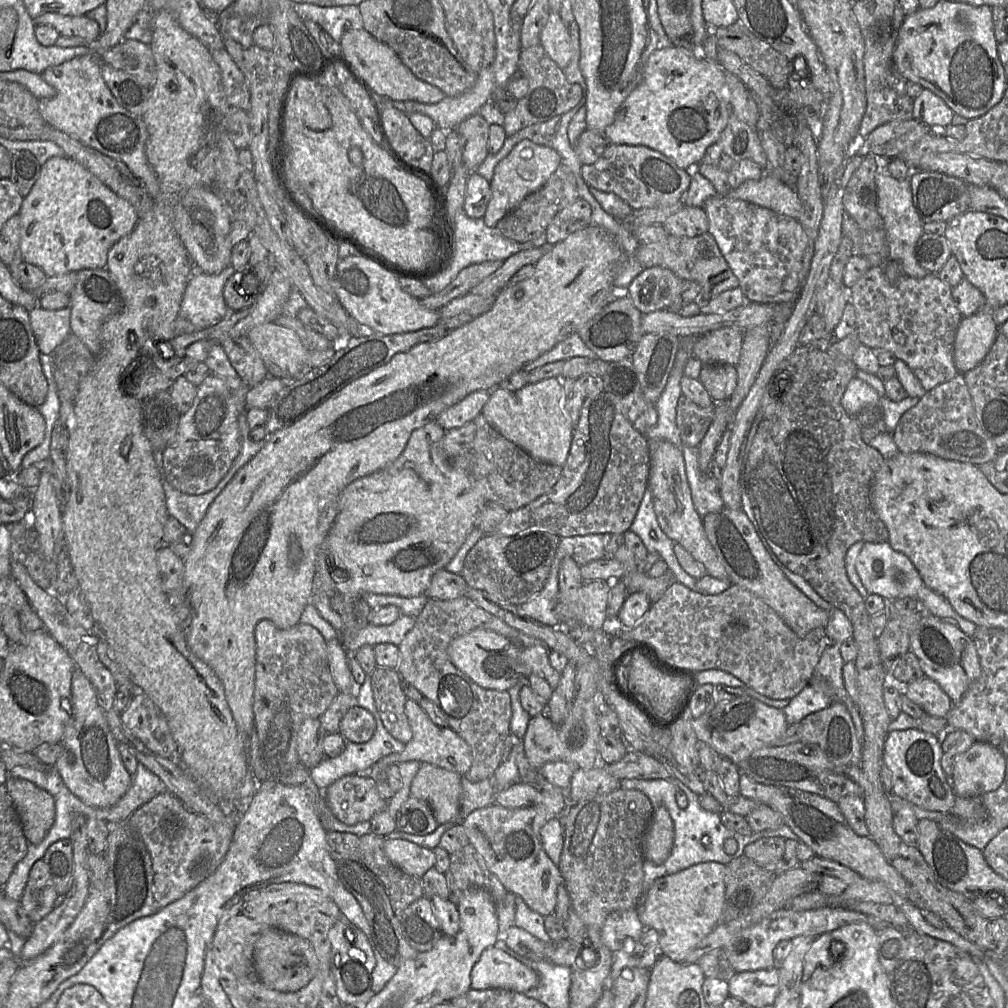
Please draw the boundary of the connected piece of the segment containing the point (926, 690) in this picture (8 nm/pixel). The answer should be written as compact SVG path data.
M927 676L906 685L905 694L926 714L937 718L945 718L953 705L939 684Z

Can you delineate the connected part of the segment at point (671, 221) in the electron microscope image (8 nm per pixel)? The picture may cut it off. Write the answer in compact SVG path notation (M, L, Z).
M683 205L675 214L663 223L669 235L677 237L695 237L708 232L709 220L704 207Z

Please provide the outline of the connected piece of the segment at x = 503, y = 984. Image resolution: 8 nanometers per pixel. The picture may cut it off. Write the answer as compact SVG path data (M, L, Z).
M486 948L471 971L471 989L506 989L524 993L537 986L537 973L501 949Z

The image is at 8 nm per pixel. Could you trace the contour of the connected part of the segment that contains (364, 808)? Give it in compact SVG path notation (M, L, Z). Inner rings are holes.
M367 774L343 776L322 791L332 814L346 825L370 821L387 803Z

